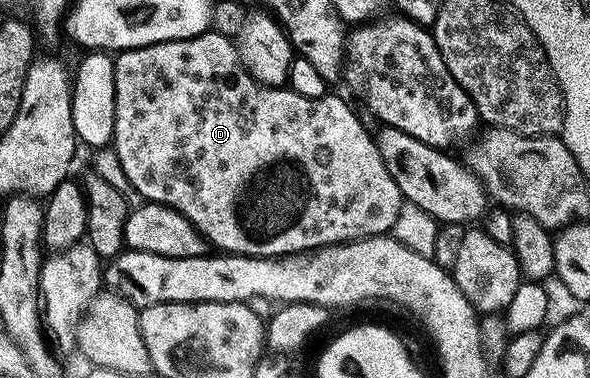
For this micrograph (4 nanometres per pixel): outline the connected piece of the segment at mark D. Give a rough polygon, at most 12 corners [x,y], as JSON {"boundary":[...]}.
{"boundary":[[207,31],[114,57],[112,150],[223,254],[389,234],[342,97]]}

